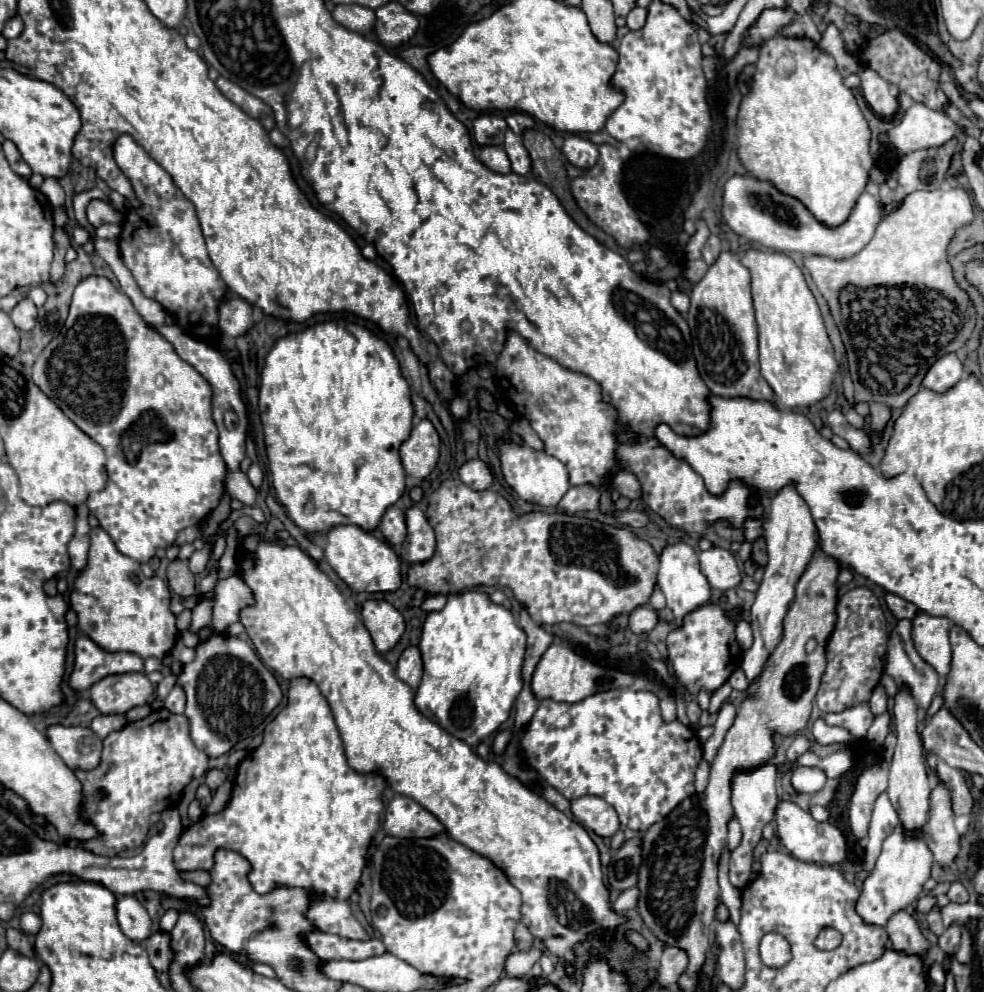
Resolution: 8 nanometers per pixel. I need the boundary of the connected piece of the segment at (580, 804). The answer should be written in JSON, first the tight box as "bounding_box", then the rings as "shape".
{"bounding_box":[571,797,619,837],"shape":[[[579,797],[571,803],[575,819],[599,837],[613,837],[619,829],[619,817],[615,809],[601,801],[601,797]]]}

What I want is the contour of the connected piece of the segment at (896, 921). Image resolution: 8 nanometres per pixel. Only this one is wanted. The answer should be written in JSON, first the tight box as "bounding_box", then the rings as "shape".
{"bounding_box":[885,911,929,955],"shape":[[[907,911],[893,913],[893,917],[889,917],[885,929],[889,933],[889,941],[891,941],[893,949],[901,949],[907,953],[917,953],[917,955],[927,953],[929,943],[923,937],[923,933],[919,931],[917,921]]]}

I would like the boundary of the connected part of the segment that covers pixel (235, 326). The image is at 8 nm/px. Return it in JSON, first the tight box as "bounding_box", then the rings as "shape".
{"bounding_box":[219,293,253,337],"shape":[[[227,293],[225,299],[219,305],[219,329],[227,337],[239,337],[247,333],[247,329],[253,325],[251,319],[251,305],[241,299],[233,297],[233,293]]]}

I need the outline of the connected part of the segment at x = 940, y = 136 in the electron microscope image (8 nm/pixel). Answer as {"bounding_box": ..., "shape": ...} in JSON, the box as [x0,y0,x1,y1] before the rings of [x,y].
{"bounding_box":[879,103,963,155],"shape":[[[913,103],[903,111],[899,123],[879,135],[879,141],[889,141],[899,155],[907,155],[917,149],[941,147],[953,137],[959,139],[959,135],[963,135],[963,129],[959,129],[951,117]]]}

